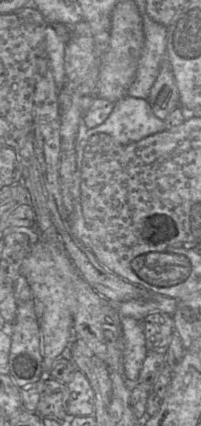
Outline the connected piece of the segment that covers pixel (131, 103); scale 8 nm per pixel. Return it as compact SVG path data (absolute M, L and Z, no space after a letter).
M124 96L114 105L108 118L95 128L83 128L77 135L76 168L82 170L83 151L89 139L97 133L111 136L120 145L129 145L141 139L164 131L164 120L152 111L147 99Z

